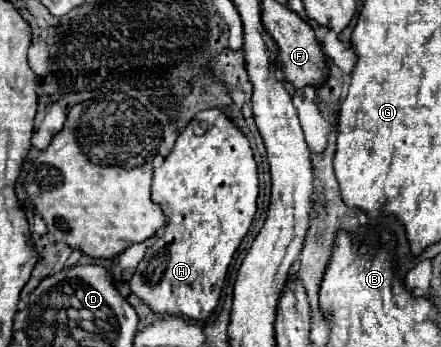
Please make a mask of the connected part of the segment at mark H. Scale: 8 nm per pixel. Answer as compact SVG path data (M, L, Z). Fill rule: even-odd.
M218 109L198 113L180 133L172 153L158 169L154 169L152 201L162 207L168 221L156 233L144 253L144 259L138 263L136 273L130 279L132 293L138 295L154 313L184 315L194 321L208 319L220 301L228 265L238 245L242 243L248 227L252 225L256 213L256 199L258 169L244 133Z

